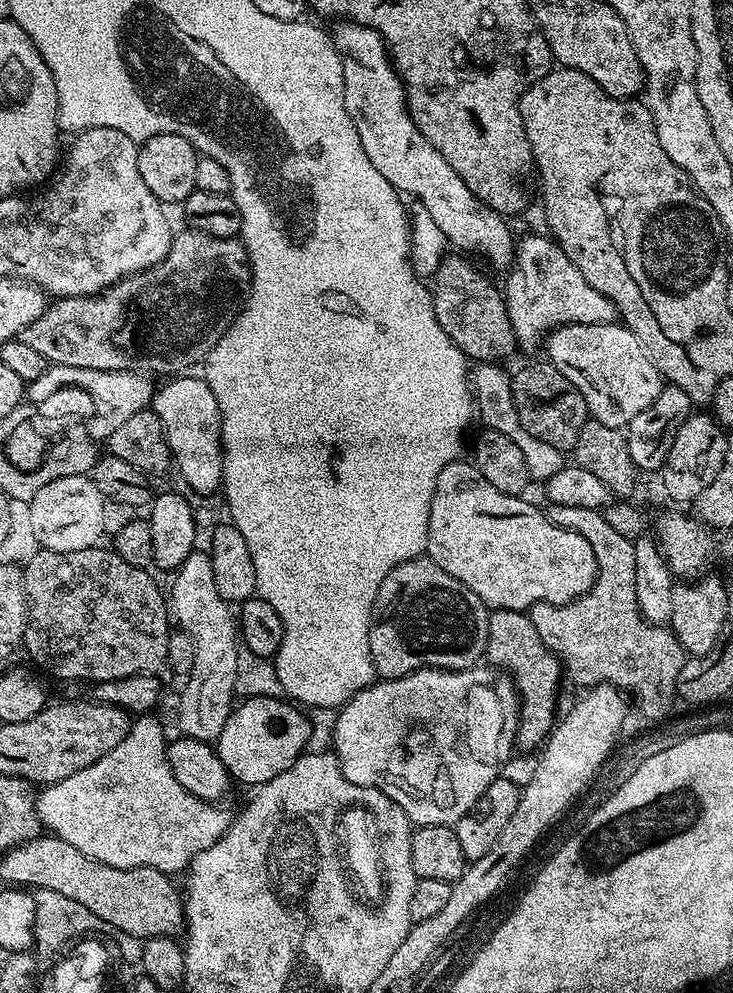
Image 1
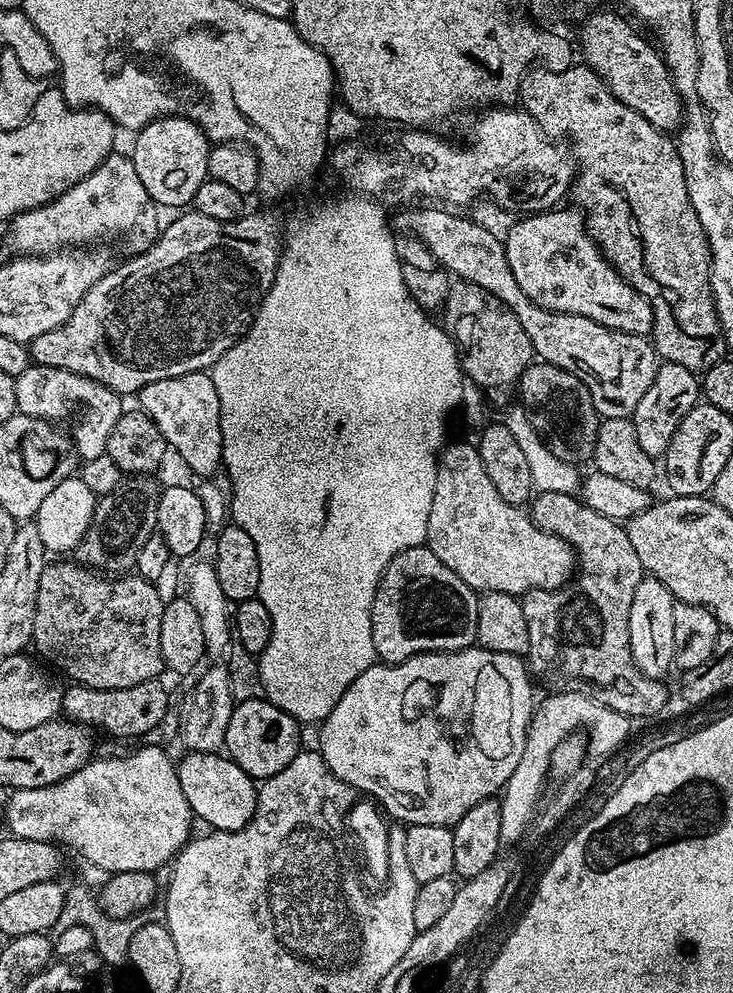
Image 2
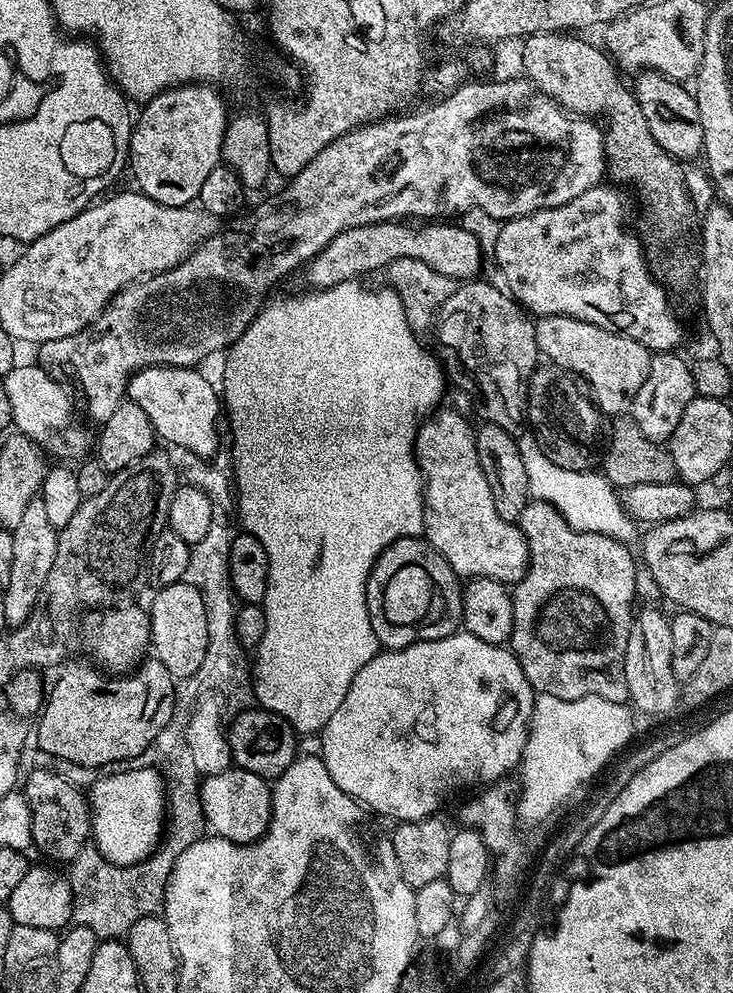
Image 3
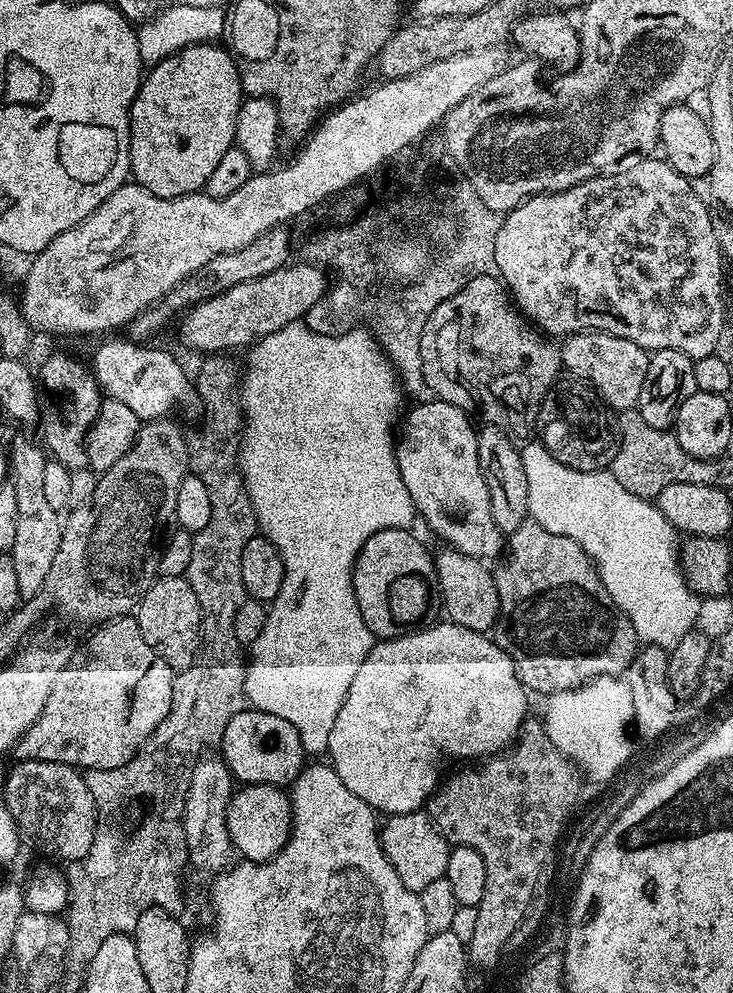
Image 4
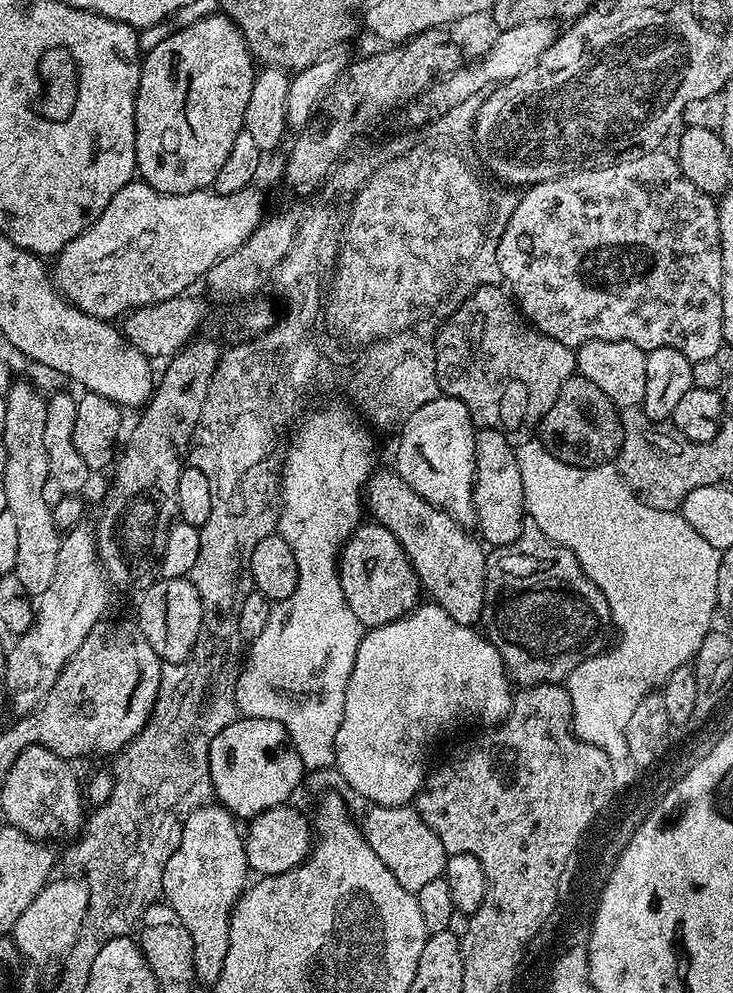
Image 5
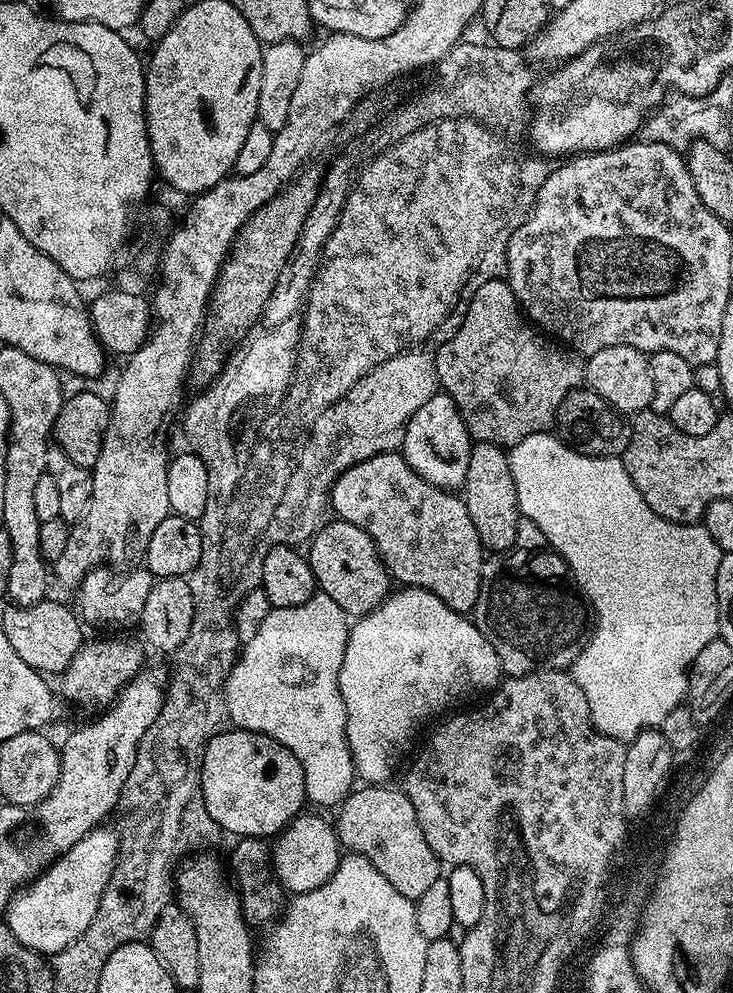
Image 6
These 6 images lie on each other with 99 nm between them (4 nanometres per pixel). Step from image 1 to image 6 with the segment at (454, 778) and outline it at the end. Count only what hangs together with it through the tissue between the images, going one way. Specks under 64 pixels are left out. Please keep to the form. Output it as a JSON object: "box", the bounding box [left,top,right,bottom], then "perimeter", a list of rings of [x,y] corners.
{"box":[340,586,502,786],"perimeter":[[[404,586],[393,591],[369,616],[361,616],[351,625],[342,658],[340,693],[348,719],[344,733],[357,777],[368,786],[387,785],[396,772],[400,751],[415,738],[423,720],[447,713],[447,708],[463,696],[491,693],[501,679],[502,669],[494,646],[486,642],[467,615],[450,610],[446,602],[421,588]]]}

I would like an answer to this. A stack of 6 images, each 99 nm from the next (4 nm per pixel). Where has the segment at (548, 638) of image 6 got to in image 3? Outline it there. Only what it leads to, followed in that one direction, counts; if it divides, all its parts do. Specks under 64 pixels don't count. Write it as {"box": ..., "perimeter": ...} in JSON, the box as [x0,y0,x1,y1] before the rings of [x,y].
{"box":[510,499,638,704],"perimeter":[[[529,499],[526,510],[522,510],[518,521],[520,532],[528,543],[528,569],[524,571],[524,577],[517,580],[512,593],[512,635],[510,637],[510,651],[516,655],[526,678],[530,682],[533,693],[542,696],[553,696],[563,700],[577,700],[583,696],[597,696],[606,702],[623,704],[628,700],[628,687],[624,677],[624,655],[626,654],[626,642],[630,638],[630,626],[634,619],[634,607],[632,599],[638,596],[638,560],[632,557],[629,545],[623,540],[615,540],[604,536],[601,532],[579,532],[571,528],[562,518],[562,514],[556,508],[550,507],[541,500]]]}

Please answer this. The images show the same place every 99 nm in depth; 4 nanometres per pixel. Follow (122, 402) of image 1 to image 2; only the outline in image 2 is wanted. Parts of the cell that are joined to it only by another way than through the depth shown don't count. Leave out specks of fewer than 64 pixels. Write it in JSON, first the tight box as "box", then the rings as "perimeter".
{"box":[16,363,122,462],"perimeter":[[[33,363],[24,373],[16,377],[16,393],[18,394],[16,410],[21,417],[33,416],[39,420],[56,422],[59,421],[59,416],[64,416],[71,410],[72,404],[77,404],[84,411],[80,416],[80,421],[76,424],[76,436],[74,432],[74,452],[77,457],[80,455],[81,458],[79,459],[84,462],[106,452],[110,430],[114,430],[114,422],[118,422],[118,418],[122,415],[122,407],[120,408],[121,397],[117,393],[110,391],[106,386],[102,386],[90,378],[86,378],[82,374],[74,374],[70,370],[58,370],[54,366],[42,366]]]}

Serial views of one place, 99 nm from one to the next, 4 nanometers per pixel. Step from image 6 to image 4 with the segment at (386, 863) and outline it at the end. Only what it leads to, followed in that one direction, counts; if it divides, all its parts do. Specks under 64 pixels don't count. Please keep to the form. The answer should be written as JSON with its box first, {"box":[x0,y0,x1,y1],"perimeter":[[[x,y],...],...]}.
{"box":[378,811,450,894],"perimeter":[[[427,811],[388,816],[385,821],[378,828],[380,845],[390,866],[394,866],[398,878],[402,878],[402,886],[406,886],[406,890],[419,894],[426,890],[426,886],[430,886],[430,882],[444,879],[450,845],[436,829]]]}

